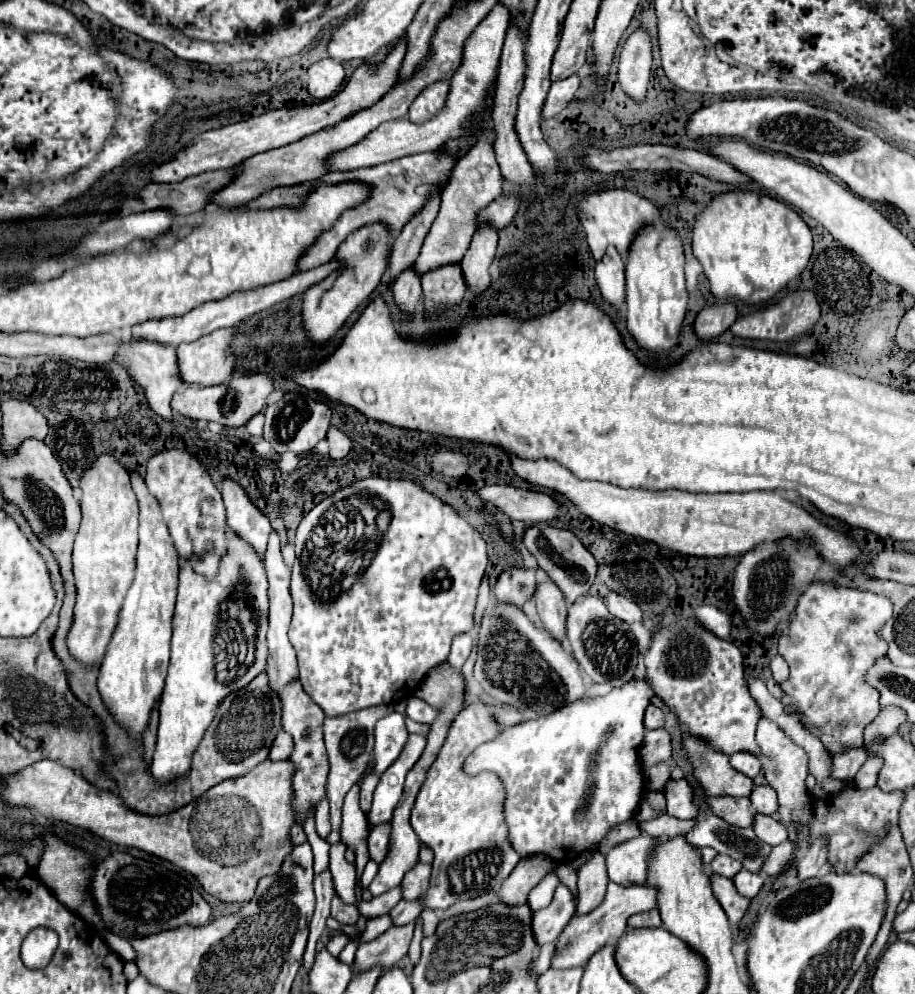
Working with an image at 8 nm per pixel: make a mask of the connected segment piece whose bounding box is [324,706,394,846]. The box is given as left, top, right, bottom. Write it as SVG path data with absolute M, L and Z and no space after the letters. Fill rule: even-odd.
M372 706L366 710L350 712L338 718L326 718L324 720L324 742L330 758L330 778L328 778L328 800L330 800L330 822L332 832L326 838L326 842L332 846L340 842L340 824L342 824L342 804L346 792L358 782L360 774L366 770L372 748L374 748L374 726L380 718L394 712L394 706Z

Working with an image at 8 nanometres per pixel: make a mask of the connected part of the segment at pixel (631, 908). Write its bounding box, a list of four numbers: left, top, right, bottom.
[552,882,658,970]

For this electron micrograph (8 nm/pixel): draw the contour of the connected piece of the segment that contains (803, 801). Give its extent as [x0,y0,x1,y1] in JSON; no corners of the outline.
[756,718,812,828]

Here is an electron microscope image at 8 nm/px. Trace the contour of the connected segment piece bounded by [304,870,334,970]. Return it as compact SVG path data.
M324 870L314 878L314 890L316 890L316 910L314 910L314 916L310 922L310 938L308 938L308 946L304 952L306 970L310 970L314 964L316 942L318 942L322 930L326 928L326 920L330 916L330 902L334 896L334 884L332 884L330 870Z

